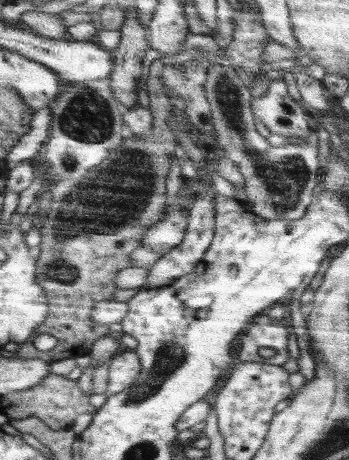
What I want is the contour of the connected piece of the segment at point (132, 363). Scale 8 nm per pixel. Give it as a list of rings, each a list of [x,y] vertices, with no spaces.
[[[131,350],[114,356],[109,361],[108,367],[108,387],[105,393],[111,397],[132,385],[140,375],[142,365],[137,353]]]

